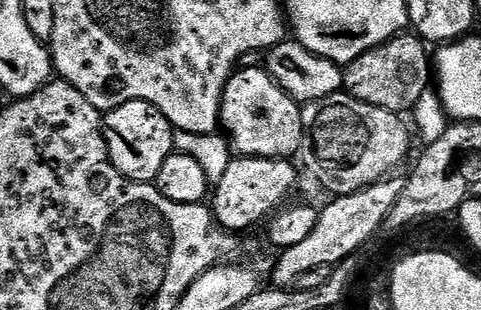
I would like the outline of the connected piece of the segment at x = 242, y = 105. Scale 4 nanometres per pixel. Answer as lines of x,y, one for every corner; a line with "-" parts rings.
242,66
235,71
222,95
222,123
224,133
231,149
238,156
255,156
256,158
276,158
290,160
297,157
302,150
302,110
303,105
283,90
268,74
265,67
246,68

